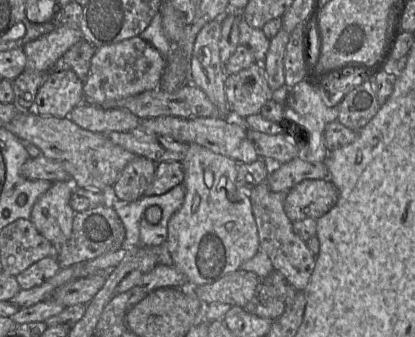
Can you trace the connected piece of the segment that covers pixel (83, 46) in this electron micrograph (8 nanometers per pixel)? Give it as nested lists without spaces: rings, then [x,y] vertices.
[[[81,40],[71,46],[51,67],[50,72],[72,70],[84,83],[87,80],[91,59],[96,48],[86,40]]]

